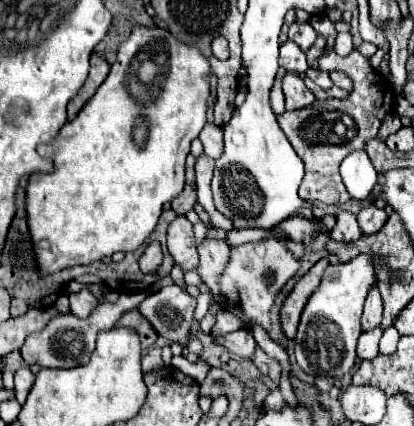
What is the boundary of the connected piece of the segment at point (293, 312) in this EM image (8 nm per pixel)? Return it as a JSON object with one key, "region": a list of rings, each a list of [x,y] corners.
{"region":[[[321,258],[293,288],[293,292],[287,296],[283,310],[281,310],[281,324],[283,324],[283,332],[287,338],[295,338],[297,332],[297,324],[301,318],[301,312],[309,300],[309,296],[317,290],[317,286],[321,284],[323,272],[329,266],[327,258]]]}

